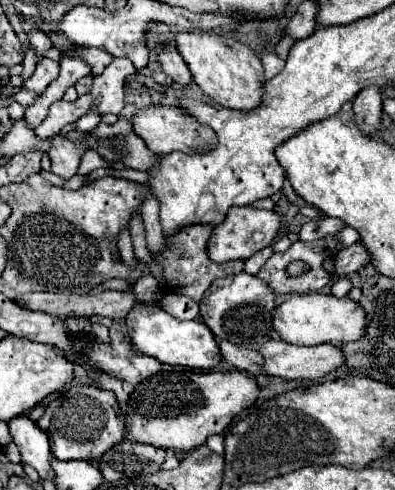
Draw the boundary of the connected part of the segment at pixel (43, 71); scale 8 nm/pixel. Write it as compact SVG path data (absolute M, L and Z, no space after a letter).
M42 59L34 71L34 75L30 77L30 81L24 85L24 89L32 89L36 93L42 93L56 77L58 77L58 69L60 63L52 61L52 59Z

